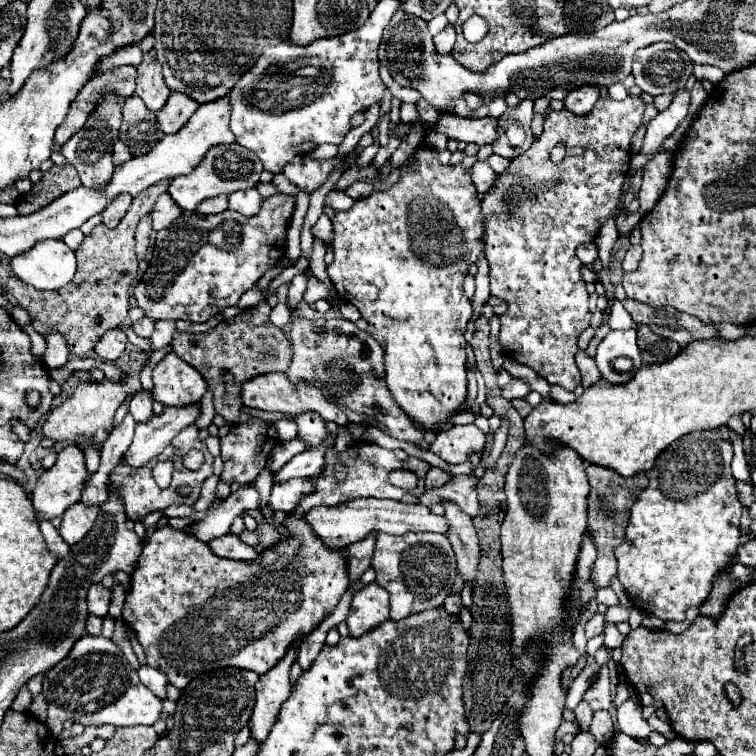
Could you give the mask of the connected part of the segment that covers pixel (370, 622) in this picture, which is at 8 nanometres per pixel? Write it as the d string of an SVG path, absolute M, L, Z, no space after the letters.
M370 583L368 587L360 589L354 595L346 623L350 635L360 637L388 619L390 619L390 603L386 589L382 589L378 583Z

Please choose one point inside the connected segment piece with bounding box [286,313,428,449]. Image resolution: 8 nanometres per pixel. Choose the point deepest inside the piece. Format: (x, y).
(332, 352)

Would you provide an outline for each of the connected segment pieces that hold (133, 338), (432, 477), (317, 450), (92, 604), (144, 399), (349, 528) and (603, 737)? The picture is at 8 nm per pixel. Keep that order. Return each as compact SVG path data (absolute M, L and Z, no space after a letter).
M127 328L124 333L126 334L129 342L131 342L133 345L135 345L137 348L145 350L145 351L152 351L152 344L150 342L150 339L138 337L132 328Z
M432 467L426 477L428 477L426 481L432 481L432 487L440 487L440 485L444 485L444 483L448 483L452 479L452 475L448 471L440 469L440 467Z
M314 447L298 453L292 461L288 461L280 471L276 471L276 483L294 479L294 477L314 477L324 463L324 447Z
M96 583L90 587L88 591L88 611L98 615L98 617L106 617L108 613L108 605L110 605L110 599L112 599L112 589L104 587L102 583Z
M138 391L130 403L130 413L136 423L146 423L152 417L152 395L148 391Z
M352 499L338 507L314 507L306 511L306 523L310 529L330 547L330 551L338 551L348 547L350 543L362 541L374 531L382 531L388 535L404 535L408 531L432 531L432 533L448 533L448 523L444 517L434 515L426 505L406 505L394 499Z
M596 711L592 725L590 725L590 733L598 743L608 743L612 739L612 717L608 711Z

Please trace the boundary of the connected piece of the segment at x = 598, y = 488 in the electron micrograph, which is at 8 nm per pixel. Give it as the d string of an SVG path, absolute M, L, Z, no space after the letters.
M586 465L586 475L590 483L590 495L588 495L588 531L594 539L594 545L598 549L598 559L594 561L594 567L590 571L590 581L596 589L608 587L610 581L616 577L616 557L614 549L622 543L624 531L628 525L628 515L632 503L638 499L640 491L648 487L648 477L644 473L634 477L622 477L614 473L612 469L604 469L598 465Z

